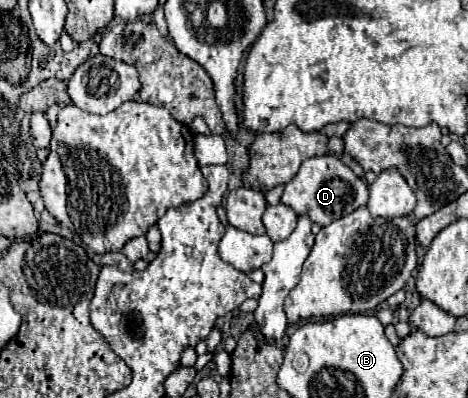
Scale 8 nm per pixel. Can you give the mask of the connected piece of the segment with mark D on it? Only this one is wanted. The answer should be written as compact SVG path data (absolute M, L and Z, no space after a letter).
M323 155L323 157L311 157L301 163L301 169L297 175L285 185L285 193L281 197L281 203L289 205L297 215L307 215L311 223L317 225L329 225L331 221L339 219L343 211L349 205L349 213L367 205L369 187L363 179L359 179L343 161L339 161L335 155Z

